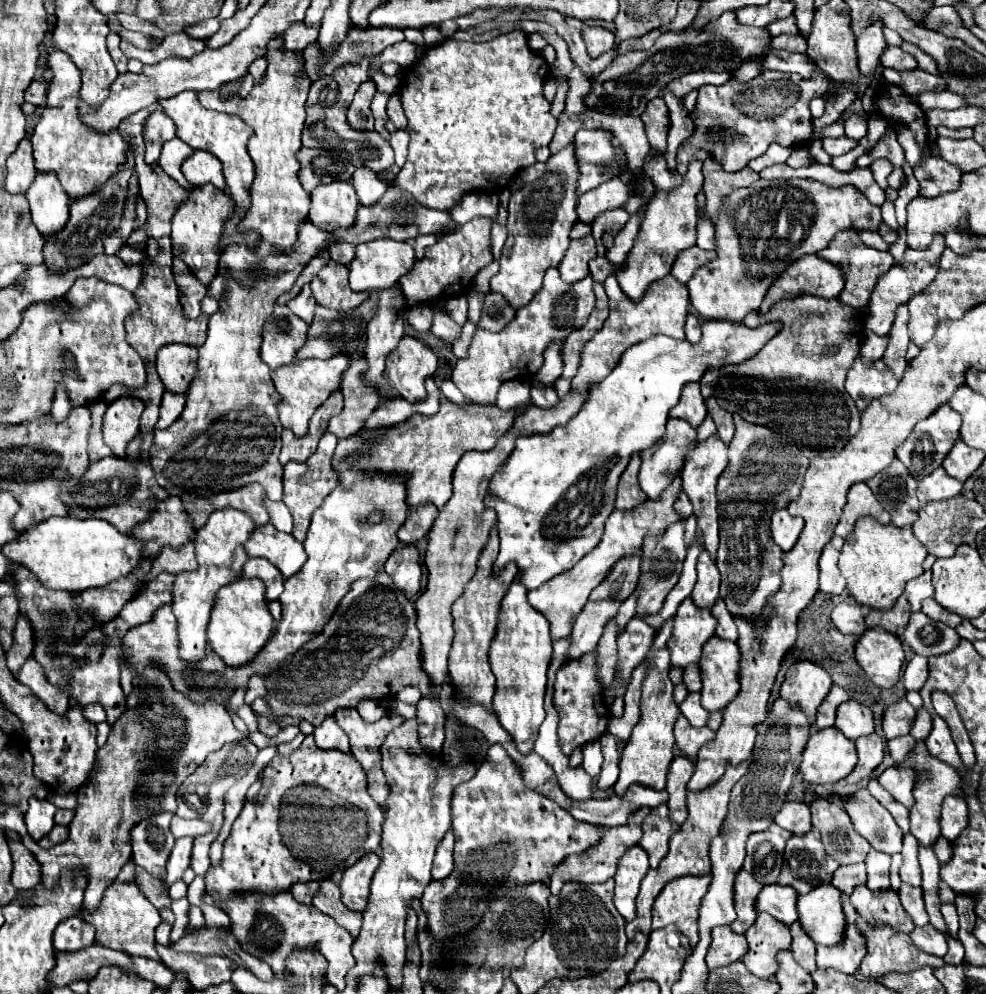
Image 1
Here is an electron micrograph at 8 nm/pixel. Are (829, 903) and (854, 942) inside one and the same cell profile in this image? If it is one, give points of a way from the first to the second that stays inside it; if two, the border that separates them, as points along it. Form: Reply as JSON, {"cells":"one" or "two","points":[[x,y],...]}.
{"cells":"two","points":[[817,945],[825,947],[839,946],[844,941],[847,930],[847,918],[843,909],[841,893]]}

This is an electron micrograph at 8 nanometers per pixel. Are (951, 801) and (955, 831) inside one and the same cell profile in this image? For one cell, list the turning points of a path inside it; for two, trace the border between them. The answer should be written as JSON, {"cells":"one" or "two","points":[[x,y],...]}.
{"cells":"one","points":[[951,829]]}

